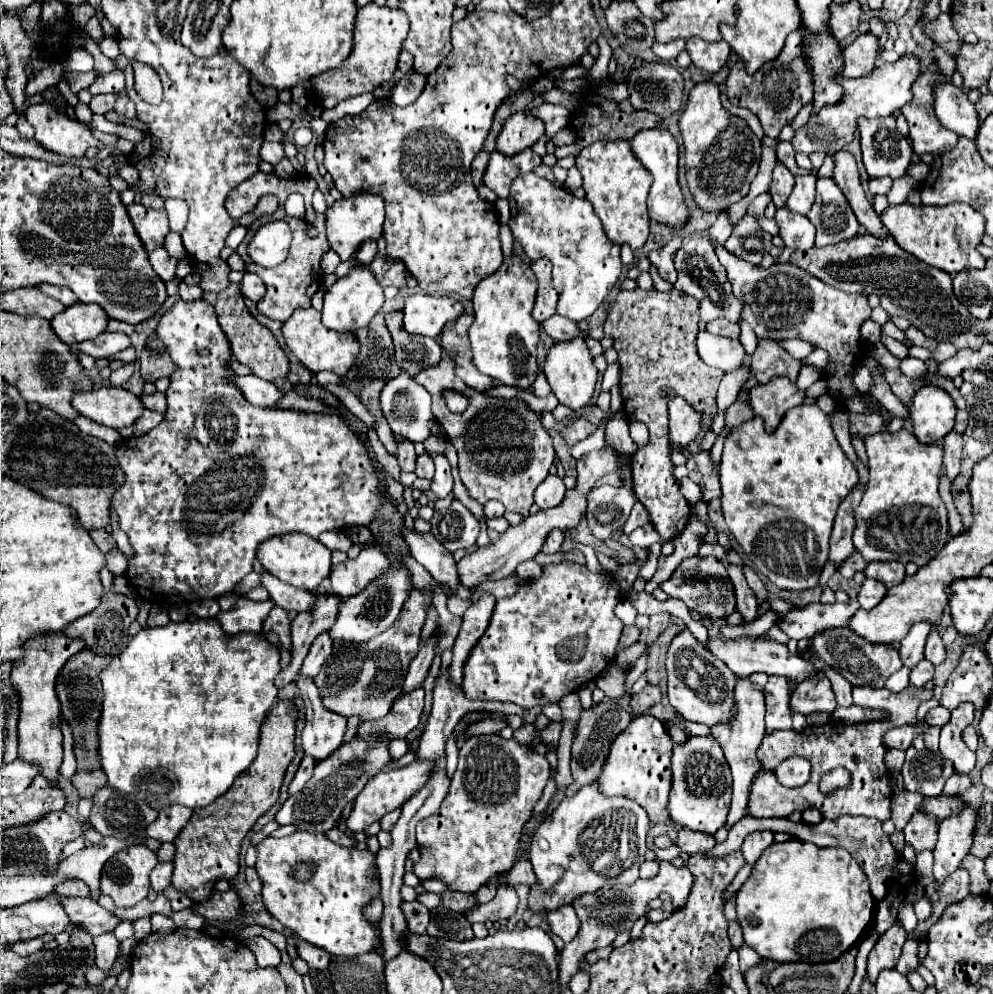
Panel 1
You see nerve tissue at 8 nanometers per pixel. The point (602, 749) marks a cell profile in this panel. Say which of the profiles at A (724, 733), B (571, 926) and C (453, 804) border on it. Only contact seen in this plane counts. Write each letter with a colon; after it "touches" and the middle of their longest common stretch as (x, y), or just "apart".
A: apart
B: apart
C: apart

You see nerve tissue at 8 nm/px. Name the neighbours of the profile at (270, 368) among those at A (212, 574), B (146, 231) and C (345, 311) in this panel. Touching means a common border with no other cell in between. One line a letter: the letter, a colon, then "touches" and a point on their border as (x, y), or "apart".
A: touches (219, 325)
B: apart
C: apart

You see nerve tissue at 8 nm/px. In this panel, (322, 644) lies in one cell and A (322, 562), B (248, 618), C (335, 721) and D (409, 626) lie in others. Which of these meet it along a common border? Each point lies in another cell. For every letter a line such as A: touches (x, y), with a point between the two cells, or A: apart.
A: apart
B: apart
C: touches (307, 675)
D: touches (324, 662)

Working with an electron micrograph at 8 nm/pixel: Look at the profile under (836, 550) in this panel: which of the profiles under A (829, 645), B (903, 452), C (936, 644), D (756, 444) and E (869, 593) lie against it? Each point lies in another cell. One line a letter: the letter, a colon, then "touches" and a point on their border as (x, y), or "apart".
A: apart
B: touches (854, 519)
C: apart
D: touches (834, 519)
E: apart

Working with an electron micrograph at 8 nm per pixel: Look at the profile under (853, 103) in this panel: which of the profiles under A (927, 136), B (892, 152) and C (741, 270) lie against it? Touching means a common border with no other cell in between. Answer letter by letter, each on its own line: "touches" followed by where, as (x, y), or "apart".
A: touches (910, 94)
B: touches (871, 118)
C: apart

